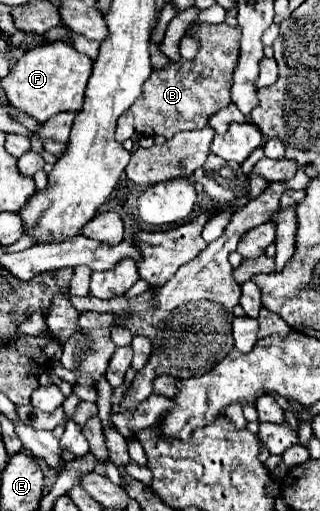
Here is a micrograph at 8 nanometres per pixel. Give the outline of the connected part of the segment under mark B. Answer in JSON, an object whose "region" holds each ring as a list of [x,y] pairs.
{"region":[[[202,24],[196,30],[196,38],[200,40],[200,54],[194,60],[168,62],[144,82],[142,94],[130,108],[138,134],[172,138],[180,130],[200,130],[212,114],[230,104],[232,70],[236,68],[240,52],[240,28]]]}

